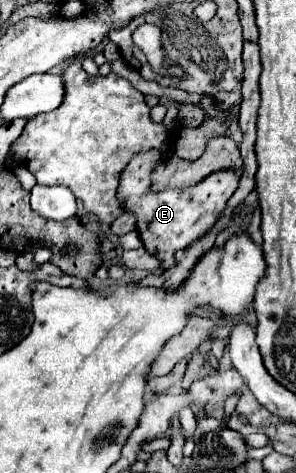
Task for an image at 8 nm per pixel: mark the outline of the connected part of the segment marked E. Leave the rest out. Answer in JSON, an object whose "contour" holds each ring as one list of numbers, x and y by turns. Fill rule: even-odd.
{"contour":[[150,149,148,153,132,155,130,163,120,173,120,185,116,197,120,199,124,211,136,217,136,231,140,233,144,249,160,261,162,269,168,269,176,263,174,261,176,249,188,247,216,223,216,219,224,211,226,201,238,189,240,175,234,169,220,169,210,173,192,187,164,189,154,193,150,191,150,185,152,185,152,173,162,163,160,155,162,155,160,149]]}

